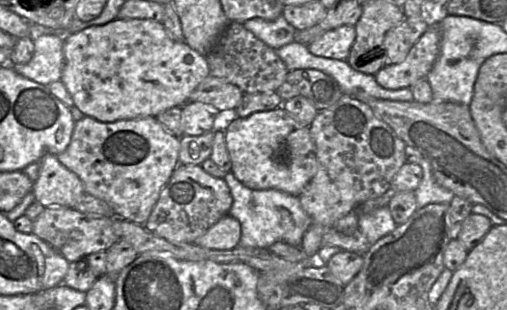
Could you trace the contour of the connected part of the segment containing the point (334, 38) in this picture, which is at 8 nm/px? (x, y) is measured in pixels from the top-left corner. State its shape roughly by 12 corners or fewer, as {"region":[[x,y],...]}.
{"region":[[343,25],[308,45],[315,56],[344,61],[355,27]]}

